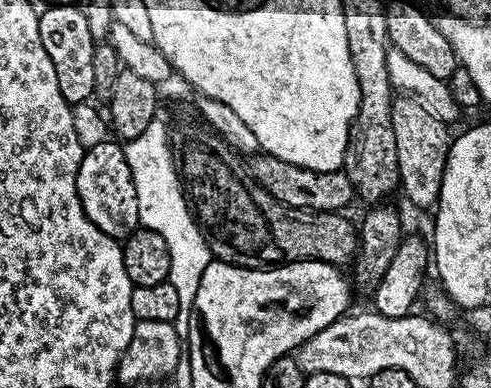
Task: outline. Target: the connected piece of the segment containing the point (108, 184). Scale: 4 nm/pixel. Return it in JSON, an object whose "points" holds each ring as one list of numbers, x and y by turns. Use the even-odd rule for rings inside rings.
{"points":[[118,140,102,141,84,152,77,171,77,195,85,215,97,228,105,231,105,235,126,239,140,228,137,187,133,187,133,175,123,154,123,145]]}

